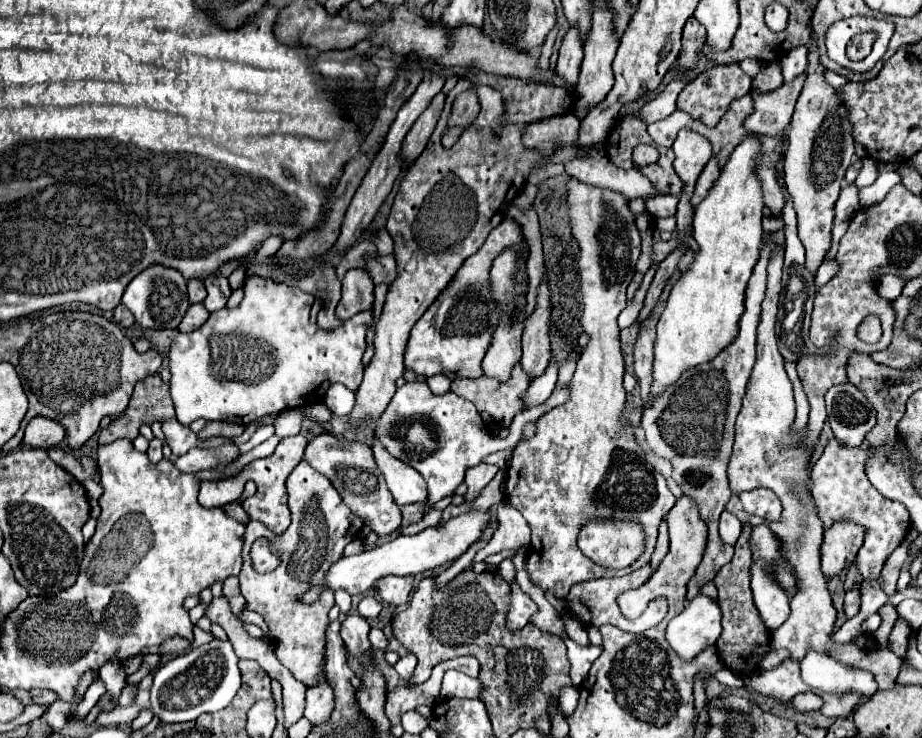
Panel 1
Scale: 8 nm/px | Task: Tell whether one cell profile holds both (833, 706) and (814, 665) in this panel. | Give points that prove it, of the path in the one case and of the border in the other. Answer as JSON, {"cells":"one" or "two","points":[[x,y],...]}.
{"cells":"two","points":[[813,691],[830,693],[836,695],[836,697],[842,697],[846,693],[854,691],[854,693],[859,693],[865,699]]}

